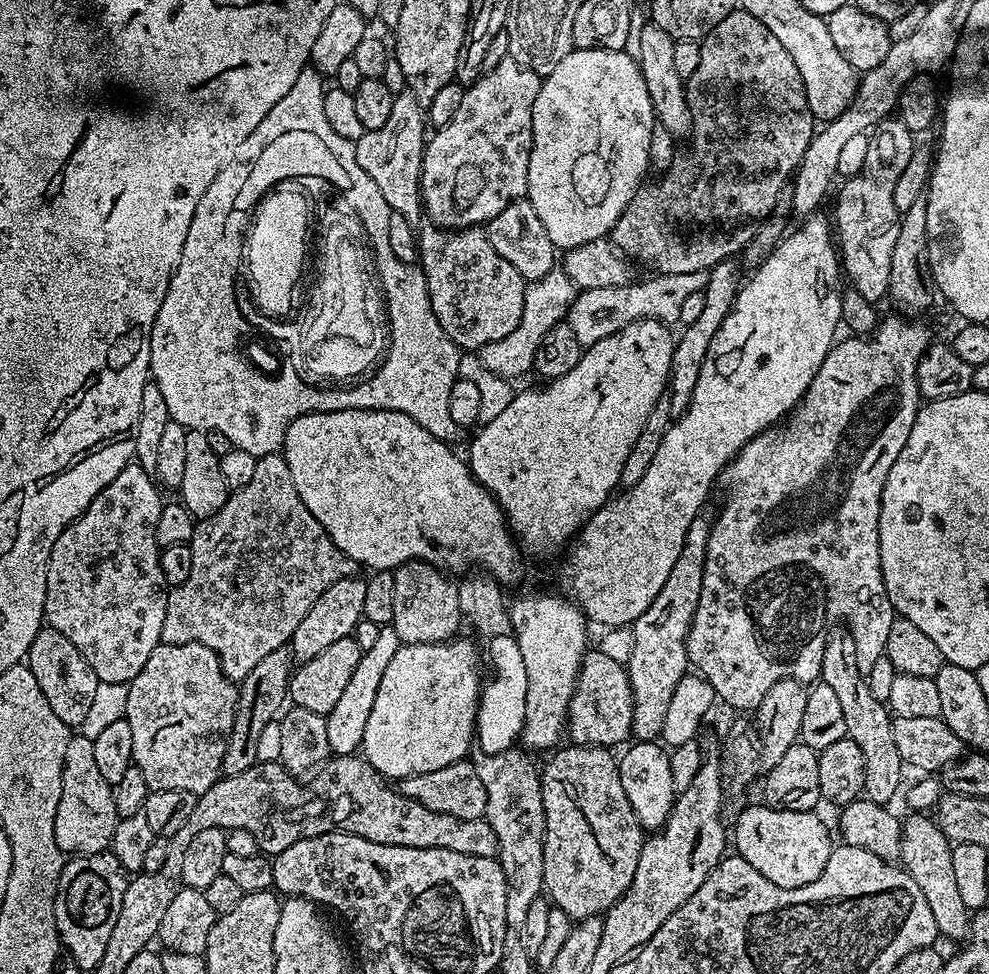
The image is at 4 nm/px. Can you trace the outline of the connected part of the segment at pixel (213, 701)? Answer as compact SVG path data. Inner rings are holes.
M198 642L185 644L161 644L154 654L146 658L146 666L128 685L126 710L123 719L130 722L130 734L134 738L132 762L142 770L149 792L158 790L190 790L200 796L221 779L224 755L234 726L234 714L238 706L237 681L222 670L220 656Z

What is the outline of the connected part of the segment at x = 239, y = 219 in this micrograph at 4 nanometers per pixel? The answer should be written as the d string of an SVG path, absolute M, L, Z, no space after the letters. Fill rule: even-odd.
M309 66L302 70L302 74L298 74L298 78L294 82L294 86L290 86L290 90L281 98L270 109L266 114L266 118L262 118L262 122L258 122L258 126L250 134L250 138L246 138L246 142L242 142L242 146L238 146L238 150L234 150L232 157L226 162L226 166L218 174L218 178L214 178L214 182L210 182L210 186L206 190L206 194L202 194L202 198L198 202L198 206L194 210L194 218L190 222L190 230L186 234L186 242L182 246L182 254L180 255L179 262L176 263L176 268L172 272L172 281L168 283L168 289L166 290L166 298L162 302L162 306L158 310L158 314L154 318L154 326L152 327L152 333L150 334L150 376L151 379L158 386L158 390L162 390L162 398L166 398L166 410L171 420L178 422L182 427L189 430L199 430L202 432L217 431L219 433L226 434L227 438L230 438L232 447L241 448L246 450L246 454L254 454L257 458L270 454L271 452L280 452L284 446L284 435L286 430L290 426L290 422L294 422L294 418L299 416L305 416L308 412L337 412L338 410L350 410L351 408L373 408L374 410L394 410L395 412L404 412L410 418L414 418L414 422L418 422L426 430L430 430L430 434L434 434L438 439L445 442L455 442L459 436L462 436L462 430L458 426L458 422L454 422L454 418L450 418L450 386L454 386L454 382L458 378L459 374L459 360L462 353L462 349L456 345L454 341L446 334L446 330L442 330L442 326L438 322L438 318L434 314L432 309L432 303L428 297L428 279L425 277L422 280L416 280L416 276L408 276L408 271L412 265L405 264L403 268L400 268L400 272L404 272L404 276L380 276L380 280L372 280L372 284L368 284L368 272L372 272L372 260L369 259L368 248L364 248L364 242L366 241L366 230L364 229L364 223L358 216L356 205L356 192L376 192L376 186L374 181L370 178L370 174L366 174L366 170L362 170L362 166L358 166L356 161L356 145L353 141L342 138L338 134L334 134L333 128L330 126L330 122L326 122L326 106L324 105L324 93L326 91L326 80L325 77L321 76L315 68ZM282 186L296 186L298 190L290 190L294 194L298 194L298 198L304 200L304 210L306 210L306 218L304 218L304 234L302 234L302 256L300 256L300 268L296 272L296 278L290 286L290 294L288 294L288 306L280 312L276 310L268 310L268 308L262 308L262 306L234 306L234 300L232 300L232 294L256 294L256 288L232 288L232 266L236 264L236 258L238 258L238 252L244 250L240 248L240 234L242 234L242 224L244 224L244 208L256 208L256 204L260 202L258 206L258 212L262 206L266 206L268 200L272 200L276 196L276 192L282 190ZM330 232L352 232L352 238L356 240L356 244L360 246L362 250L362 310L360 314L364 316L364 322L366 326L370 328L370 340L374 340L376 344L376 354L374 358L366 364L366 386L350 392L350 394L336 394L336 392L330 392L330 374L328 374L328 392L326 392L326 374L322 374L322 392L320 392L320 374L318 374L318 392L312 390L312 370L308 368L310 360L316 360L314 354L318 356L318 352L324 352L320 350L326 342L326 328L328 326L334 326L336 328L336 334L338 334L338 340L344 340L350 348L350 342L356 344L356 338L350 336L350 330L354 330L352 326L354 324L360 324L360 320L352 320L350 318L350 310L352 306L348 304L348 308L342 304L342 290L336 292L334 290L334 298L338 298L340 294L340 302L336 300L334 304L328 306L328 302L332 302L334 298L328 298L332 296L332 290L328 292L322 292L326 298L320 296L320 278L324 274L324 262L326 262L326 250L328 250L328 234ZM376 284L386 284L387 289L385 292L377 292Z

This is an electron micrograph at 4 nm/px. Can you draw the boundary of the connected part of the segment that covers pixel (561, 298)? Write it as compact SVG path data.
M562 270L550 271L545 276L531 281L524 290L522 318L518 322L518 326L514 326L514 330L510 334L506 334L506 338L498 338L496 342L490 342L478 350L483 366L505 378L520 376L523 372L531 373L538 342L542 342L546 330L550 330L567 317L573 295L574 285Z

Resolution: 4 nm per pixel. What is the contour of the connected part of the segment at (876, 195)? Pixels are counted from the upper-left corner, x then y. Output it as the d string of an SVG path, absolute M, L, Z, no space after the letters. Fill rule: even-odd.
M881 120L869 135L866 162L858 174L845 179L836 196L834 236L838 241L838 259L847 283L862 298L883 301L888 295L890 258L894 255L894 242L898 239L901 213L894 206L894 186L914 147L914 134L899 120Z

